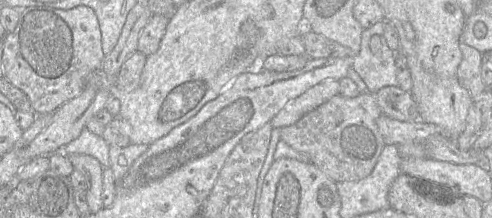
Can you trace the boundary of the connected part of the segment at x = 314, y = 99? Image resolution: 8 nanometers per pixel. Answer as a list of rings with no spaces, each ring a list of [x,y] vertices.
[[[326,80],[291,100],[270,122],[274,128],[290,126],[337,94],[339,81]]]

